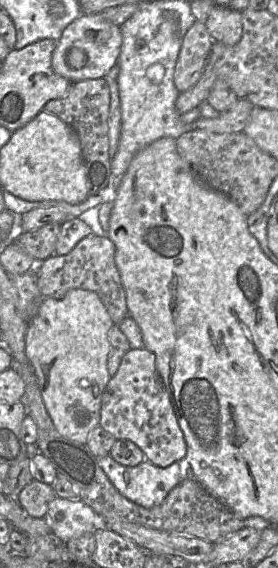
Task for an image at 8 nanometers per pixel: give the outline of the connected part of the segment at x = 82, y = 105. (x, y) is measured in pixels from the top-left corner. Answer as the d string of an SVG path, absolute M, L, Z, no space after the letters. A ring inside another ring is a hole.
M97 78L72 83L68 93L59 99L50 100L43 111L60 118L78 135L83 160L88 196L98 195L106 189L111 175L109 156L109 111L110 89L105 78Z

